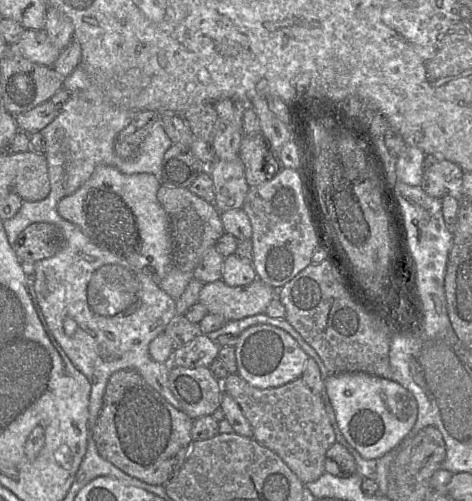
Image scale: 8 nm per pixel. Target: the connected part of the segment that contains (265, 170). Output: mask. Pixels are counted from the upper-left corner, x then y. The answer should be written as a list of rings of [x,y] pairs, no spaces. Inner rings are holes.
[[[262,133],[242,137],[239,158],[249,187],[257,186],[271,179],[281,168],[280,161],[274,157],[268,141]]]

